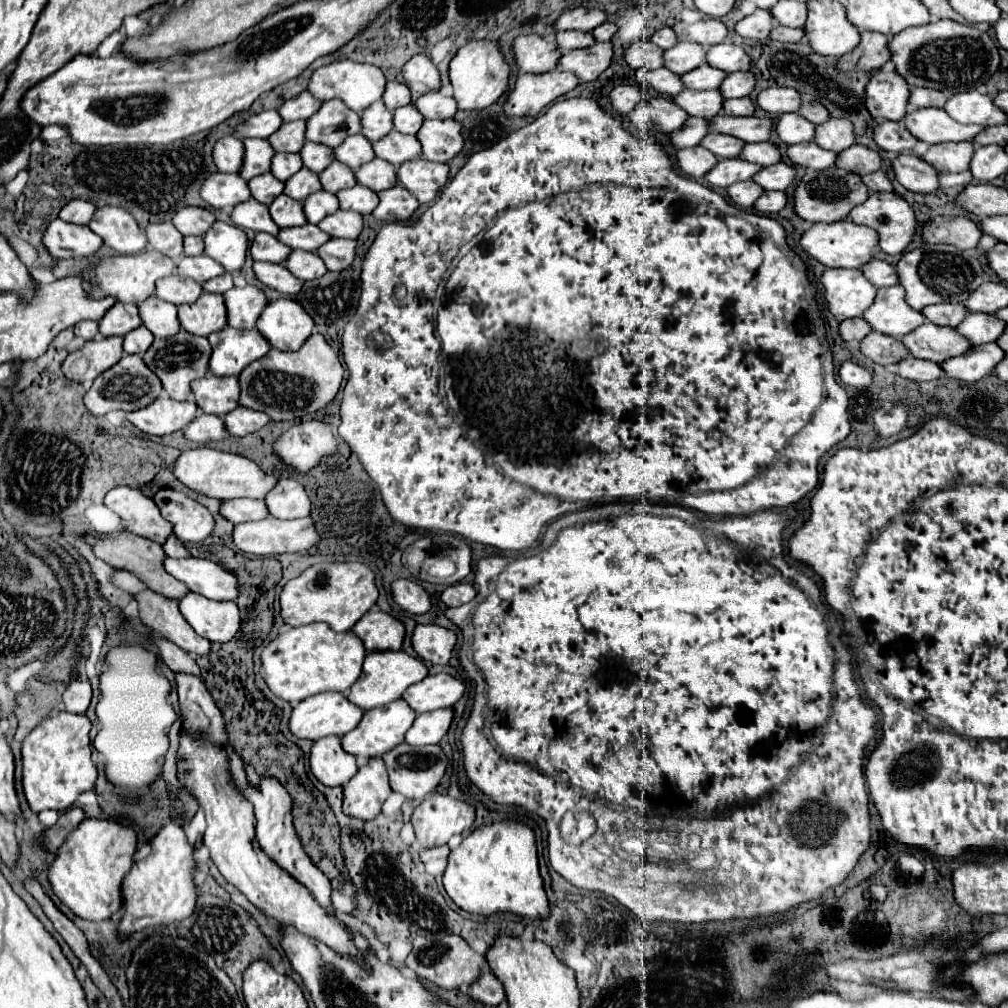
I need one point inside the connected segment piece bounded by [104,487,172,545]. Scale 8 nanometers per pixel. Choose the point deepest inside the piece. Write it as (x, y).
(142, 517)

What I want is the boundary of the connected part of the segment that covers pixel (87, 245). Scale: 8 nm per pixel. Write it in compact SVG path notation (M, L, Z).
M62 219L48 223L42 243L54 259L90 257L102 247L102 239L86 225L66 223Z

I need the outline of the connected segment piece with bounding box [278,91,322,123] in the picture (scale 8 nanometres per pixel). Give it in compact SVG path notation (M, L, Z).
M308 91L284 101L284 105L278 109L280 117L284 123L288 121L296 121L296 119L308 119L310 115L314 115L314 111L318 111L322 103L318 103Z

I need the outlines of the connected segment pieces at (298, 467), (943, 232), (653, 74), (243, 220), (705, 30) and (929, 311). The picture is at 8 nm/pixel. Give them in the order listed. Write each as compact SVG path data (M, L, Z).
M310 419L282 433L274 441L272 449L272 453L278 455L286 467L298 473L308 473L318 467L324 457L338 455L338 441L330 423Z
M932 217L922 227L924 243L950 243L958 249L972 249L982 237L980 227L968 217Z
M660 67L660 69L654 69L654 71L646 71L646 69L638 69L636 71L636 79L638 83L644 87L644 89L654 89L656 93L660 95L678 95L684 85L680 81L680 75Z
M248 199L244 203L238 203L230 215L232 223L240 229L252 229L252 231L264 231L270 235L278 235L278 225L270 219L268 207L262 203L256 203L256 199Z
M702 19L696 23L678 21L672 29L674 29L678 41L692 41L692 43L700 43L704 47L718 45L718 43L726 41L726 37L728 37L726 25L718 19Z
M940 303L940 305L930 305L922 309L922 315L934 325L946 325L946 327L956 327L964 317L966 317L966 307L960 303Z

